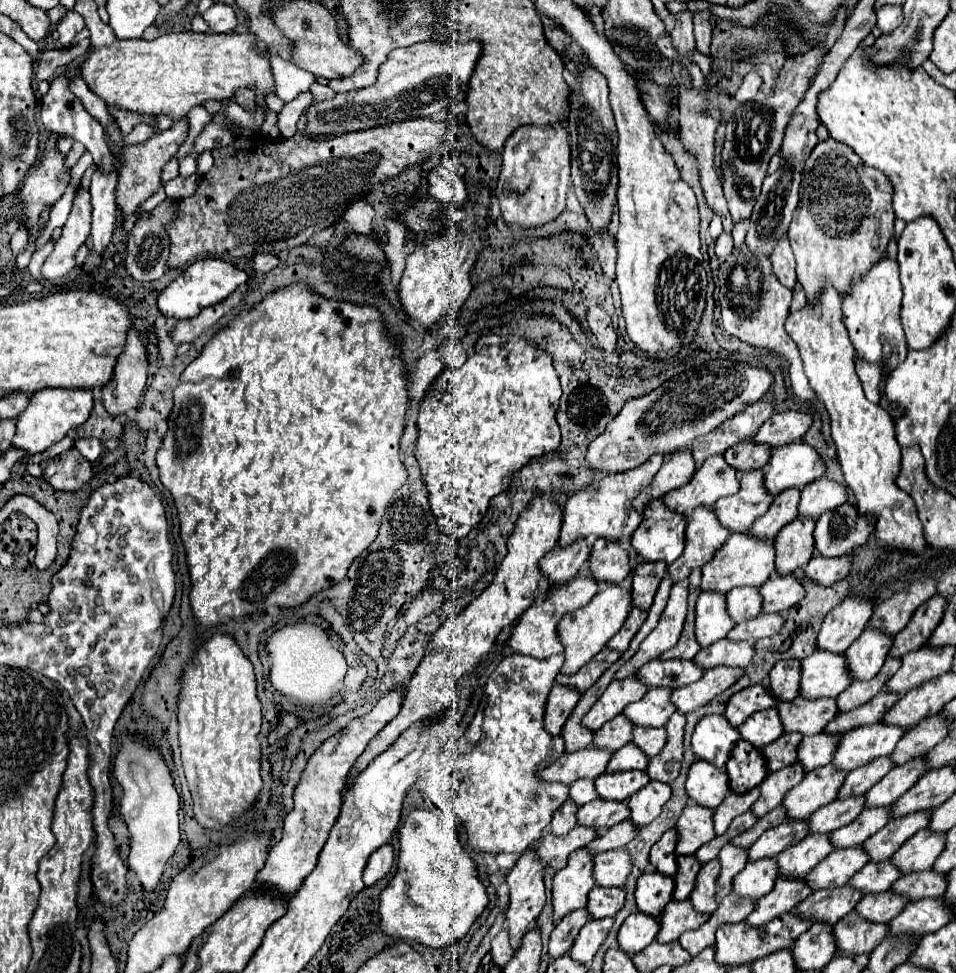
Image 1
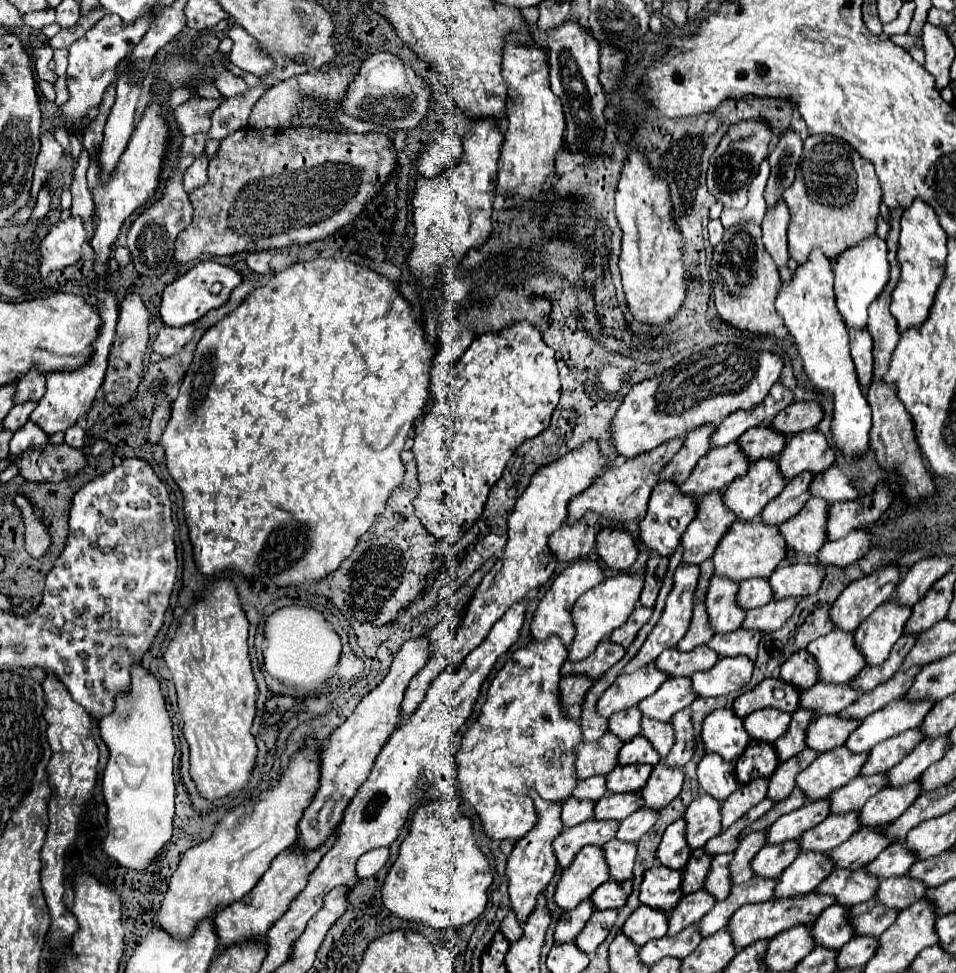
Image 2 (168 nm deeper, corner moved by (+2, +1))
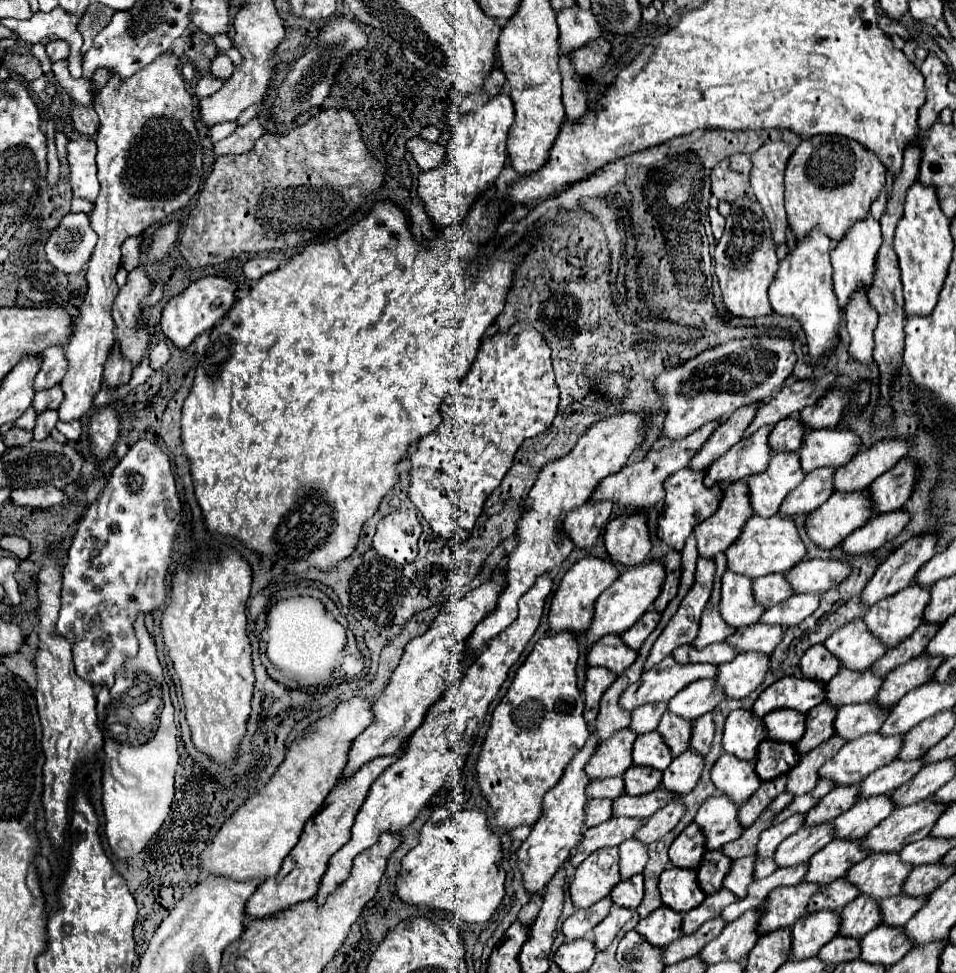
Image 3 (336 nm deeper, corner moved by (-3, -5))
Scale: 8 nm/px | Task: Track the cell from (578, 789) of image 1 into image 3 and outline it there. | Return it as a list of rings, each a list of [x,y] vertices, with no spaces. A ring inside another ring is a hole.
[[[603,778],[591,780],[587,786],[587,798],[619,798],[623,794],[623,778]]]

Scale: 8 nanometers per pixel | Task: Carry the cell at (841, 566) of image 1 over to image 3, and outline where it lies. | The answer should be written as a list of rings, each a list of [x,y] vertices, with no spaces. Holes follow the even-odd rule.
[[[903,510],[887,512],[881,516],[873,516],[857,528],[853,534],[849,534],[843,540],[843,550],[847,554],[875,554],[885,542],[893,540],[909,522],[909,514]]]

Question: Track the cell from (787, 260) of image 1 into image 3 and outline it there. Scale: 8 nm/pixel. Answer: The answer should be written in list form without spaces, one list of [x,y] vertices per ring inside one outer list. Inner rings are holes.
[[[783,140],[779,142],[771,142],[767,146],[763,146],[763,150],[757,150],[753,154],[753,172],[751,172],[751,188],[757,196],[757,202],[761,204],[767,220],[769,220],[769,226],[771,226],[771,236],[775,240],[775,246],[781,246],[787,242],[787,218],[785,218],[785,208],[783,208],[783,190],[785,190],[785,184],[783,184],[783,174],[785,174],[785,166],[787,166],[787,160],[789,156],[793,154],[795,146],[793,144],[787,144]]]

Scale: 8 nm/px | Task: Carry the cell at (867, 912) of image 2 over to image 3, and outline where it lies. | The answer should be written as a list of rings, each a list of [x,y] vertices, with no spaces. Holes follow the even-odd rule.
[[[897,894],[895,898],[885,898],[881,900],[881,912],[883,912],[883,924],[887,926],[905,926],[907,918],[923,906],[927,898],[903,898],[903,894]]]

